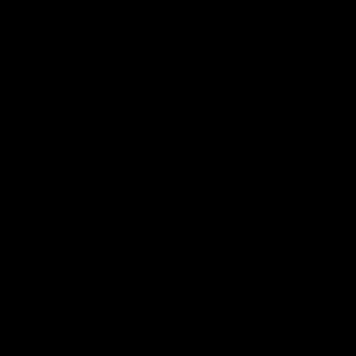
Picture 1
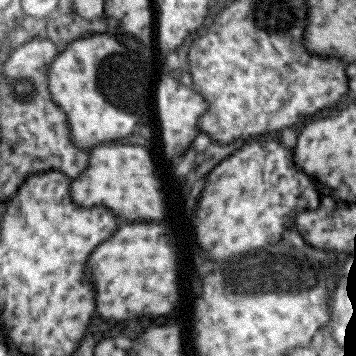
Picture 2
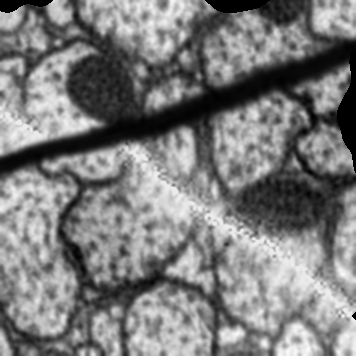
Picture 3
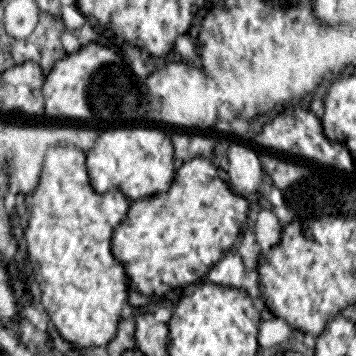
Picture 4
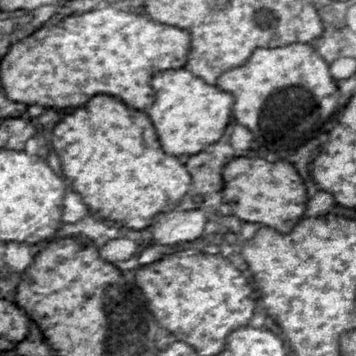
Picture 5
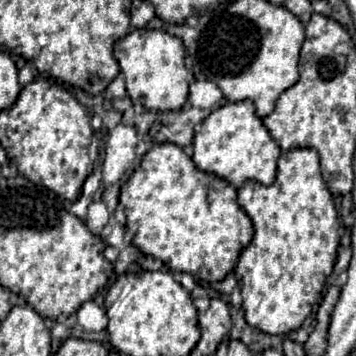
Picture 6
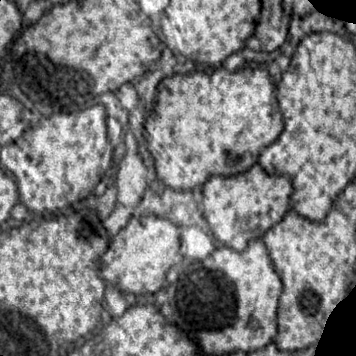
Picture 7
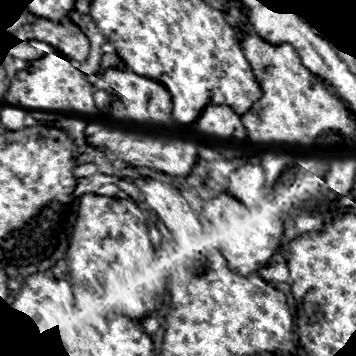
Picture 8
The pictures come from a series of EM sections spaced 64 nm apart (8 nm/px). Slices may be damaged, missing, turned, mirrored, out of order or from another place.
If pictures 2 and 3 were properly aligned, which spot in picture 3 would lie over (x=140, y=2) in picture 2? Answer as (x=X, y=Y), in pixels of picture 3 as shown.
(x=110, y=0)

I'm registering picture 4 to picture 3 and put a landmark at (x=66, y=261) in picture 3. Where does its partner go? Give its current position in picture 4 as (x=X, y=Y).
(x=115, y=271)

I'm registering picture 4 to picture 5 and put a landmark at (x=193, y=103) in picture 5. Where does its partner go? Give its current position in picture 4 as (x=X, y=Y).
(x=120, y=151)

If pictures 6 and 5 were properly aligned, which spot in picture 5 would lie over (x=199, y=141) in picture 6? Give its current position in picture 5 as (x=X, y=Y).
(x=191, y=147)

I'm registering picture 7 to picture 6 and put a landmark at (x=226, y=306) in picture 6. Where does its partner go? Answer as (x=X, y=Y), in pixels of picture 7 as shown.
(x=278, y=49)

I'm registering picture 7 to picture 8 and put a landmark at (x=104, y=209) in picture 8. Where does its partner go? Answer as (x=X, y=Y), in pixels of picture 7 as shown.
(x=96, y=133)

